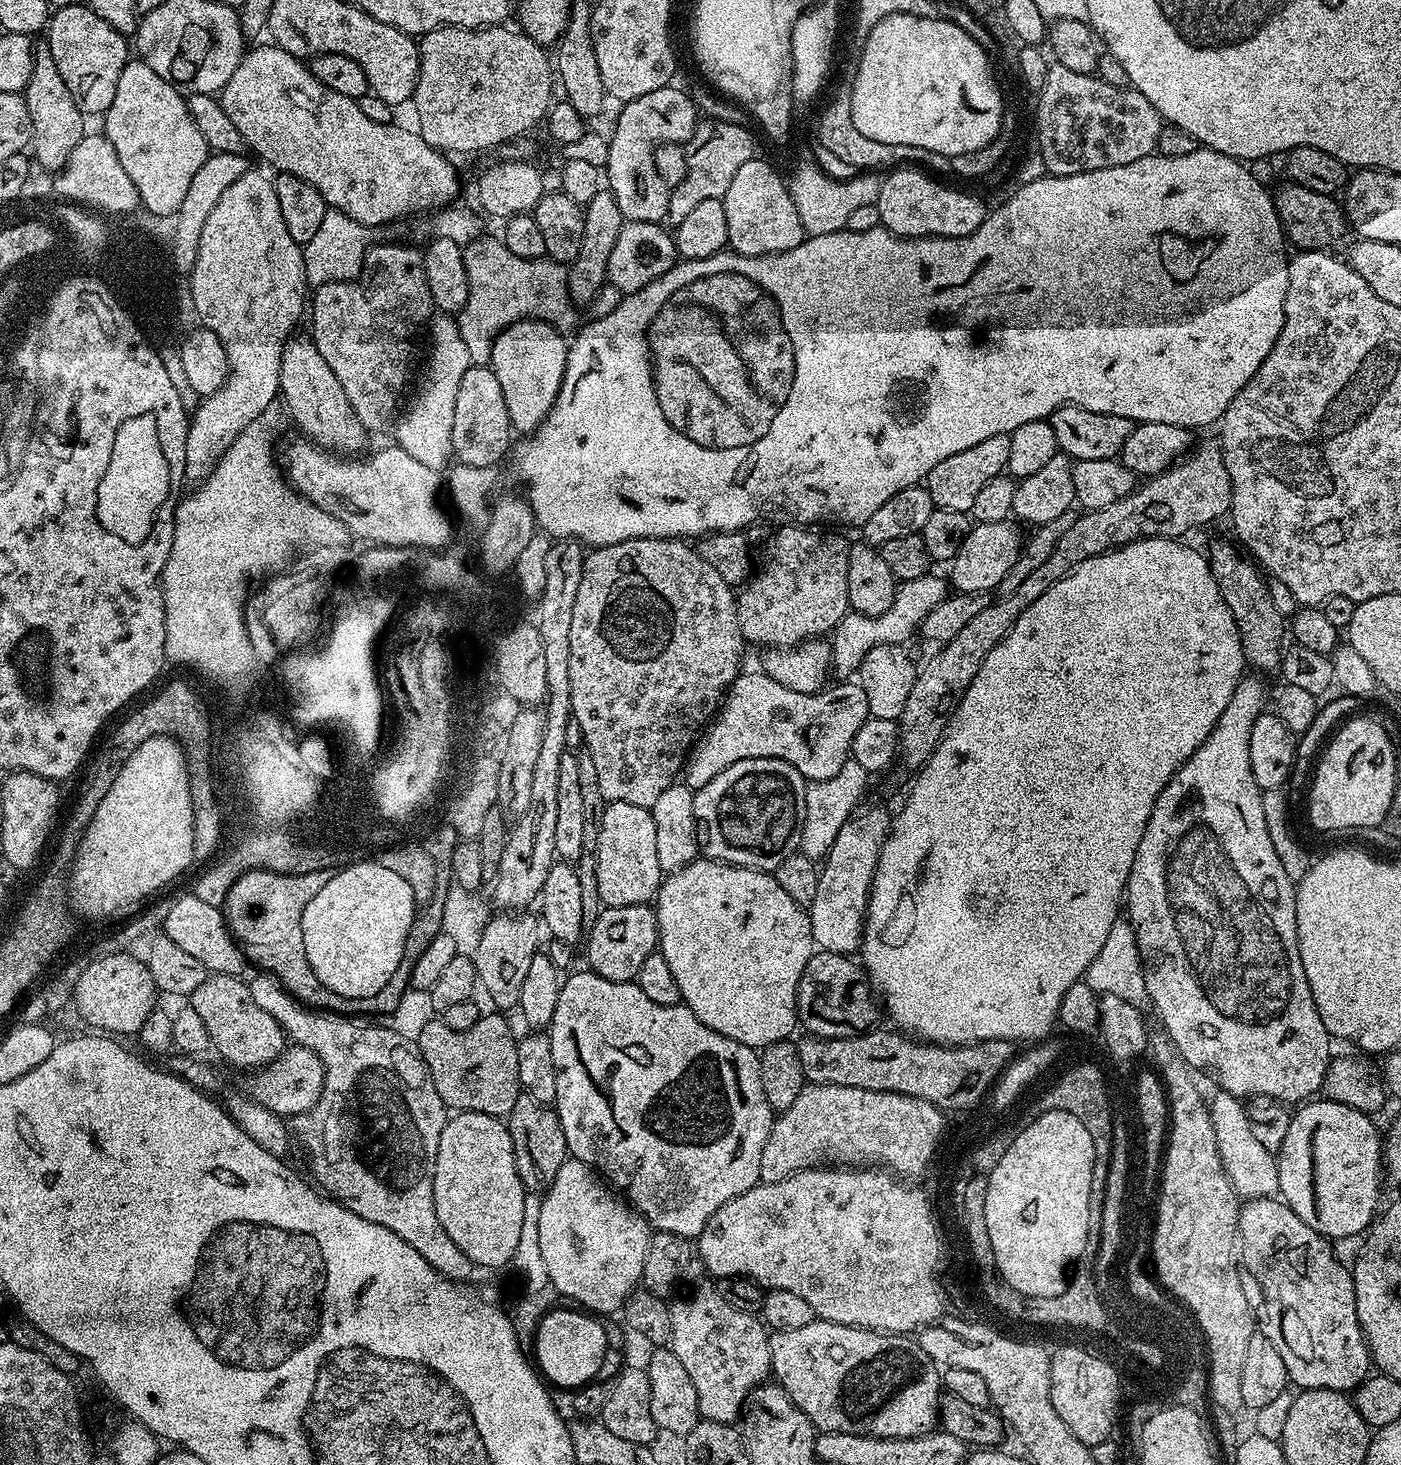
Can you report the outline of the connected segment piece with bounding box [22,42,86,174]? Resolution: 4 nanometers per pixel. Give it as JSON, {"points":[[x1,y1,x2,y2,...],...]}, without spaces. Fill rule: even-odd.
{"points":[[40,42,34,48,34,70,30,70,30,82,23,90,26,110,30,110,32,138,30,152,50,174,56,174,64,168,74,154,74,146,86,134,86,117,78,110,74,102,74,94,66,90,66,82,62,82,62,74,58,74,58,66,54,62,54,54,50,54,47,43],[33,152,33,153,32,153]]}

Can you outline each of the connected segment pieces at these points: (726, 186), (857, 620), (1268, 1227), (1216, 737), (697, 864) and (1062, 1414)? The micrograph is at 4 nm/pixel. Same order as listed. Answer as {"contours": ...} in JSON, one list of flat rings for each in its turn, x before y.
{"contours":[[[704,120,696,125,694,134,686,142,686,178,669,194,669,210,666,217,669,225,681,224,690,213,710,198,722,198,730,190,730,181,745,162,754,159,756,144,752,136,740,124,728,120]],[[929,574,922,578,905,580,897,587,890,606,882,612,869,614,866,612,849,611,847,616,838,622,836,631,831,633,832,646,832,672,840,675,840,678,848,678,859,673,860,663,866,654,876,646,883,644,907,645,907,640,919,633,920,624,942,602,946,595,944,584,935,574]],[[1257,1196,1249,1199,1240,1209,1238,1240,1243,1267,1246,1272,1248,1267,1249,1274,1256,1279,1264,1295,1264,1312,1268,1315,1267,1338,1274,1342,1274,1350,1282,1354,1289,1381,1297,1384,1300,1390,1325,1388,1348,1394,1368,1379,1373,1367,1372,1354,1358,1322,1352,1273,1349,1265,1343,1264,1332,1253,1333,1245,1328,1237,1320,1236,1313,1228,1306,1226,1306,1222,1302,1222,1302,1218,1298,1218,1298,1214,1294,1214,1294,1210,1290,1210,1283,1199]],[[1248,674,1238,682,1234,698,1226,706,1222,718,1214,726,1210,738,1198,746,1198,750,1179,768,1172,780,1158,794,1154,810,1146,822,1142,840,1134,854,1134,866,1130,866,1130,878,1126,885,1126,918,1134,926,1138,938,1140,961,1144,967,1146,990,1151,1007,1156,1007,1160,1015,1163,1031,1168,1033,1173,1046,1197,1073,1205,1072,1221,1092,1241,1098,1271,1098,1276,1102,1296,1100,1304,1102,1313,1094,1319,1093,1328,1072,1330,1037,1310,994,1310,982,1306,982,1306,970,1302,970,1302,958,1298,954,1298,934,1296,933,1296,884,1286,874,1282,861,1270,842,1270,830,1266,826,1264,798,1254,774,1250,770,1250,730,1261,712,1265,711,1264,684,1259,675]],[[697,858,689,862,685,868,667,873,663,877,660,891,656,893,654,911,656,925,660,931,658,950,666,958,674,979,678,981,681,1001,696,1015,698,1022,702,1022,707,1028,726,1038,734,1038,734,1042,742,1042,742,1046,753,1050,763,1050,771,1044,787,1041,792,1036,791,1032,797,1031,796,995,798,994,798,982,802,978,802,970,806,970,806,962,810,962,814,951,812,927,808,921,807,911,798,907,794,898,790,898,790,894,786,894,786,890,778,886,775,875,760,872,756,868,723,864,720,860]],[[1070,1349,1053,1351,1047,1369,1050,1380,1050,1402,1058,1410,1058,1418,1070,1426,1070,1434,1078,1442,1094,1445,1113,1435,1112,1427,1122,1411,1122,1404,1116,1401,1116,1377,1100,1361,1085,1356,1083,1352]]]}

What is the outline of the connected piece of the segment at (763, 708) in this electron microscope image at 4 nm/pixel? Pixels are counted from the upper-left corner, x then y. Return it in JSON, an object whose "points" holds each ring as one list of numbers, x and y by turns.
{"points":[[762,670,743,671,728,688,717,713,689,751,682,769,683,783,695,792,734,762,760,757,776,757,790,762,810,782,832,778,850,758,854,737,871,717,864,688,854,680,846,680,840,684,842,685,829,685,817,693,808,695,782,686]]}

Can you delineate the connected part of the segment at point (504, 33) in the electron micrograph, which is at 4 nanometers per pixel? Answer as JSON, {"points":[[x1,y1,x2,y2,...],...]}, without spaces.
{"points":[[493,26,491,28,435,28,433,32,426,32,419,37,420,45,420,69,418,70,418,82,412,95,411,103,416,104,416,120,420,137,430,146,434,146,439,152,453,154,452,152,484,152,487,148,499,149,505,142,515,141,523,137,523,132,528,132,536,123,543,121,548,115,550,105,553,103,552,84,554,88,554,64,546,53,545,45,538,44,524,32,515,27]]}

